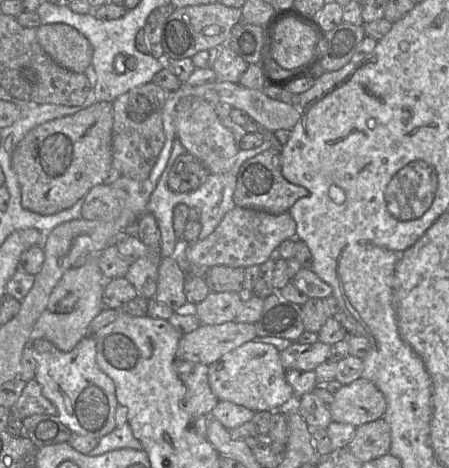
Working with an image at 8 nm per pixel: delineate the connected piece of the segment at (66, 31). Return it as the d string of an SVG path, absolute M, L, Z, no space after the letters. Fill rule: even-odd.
M41 24L36 34L41 47L60 66L85 73L92 64L92 45L75 28L67 24Z

